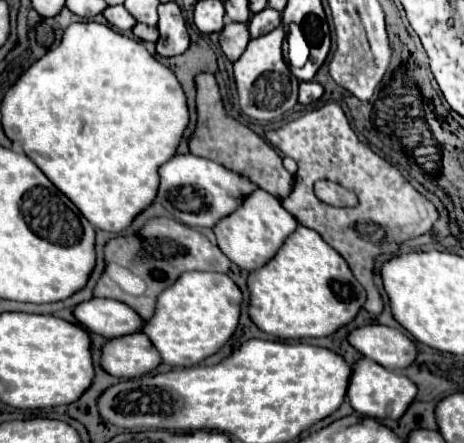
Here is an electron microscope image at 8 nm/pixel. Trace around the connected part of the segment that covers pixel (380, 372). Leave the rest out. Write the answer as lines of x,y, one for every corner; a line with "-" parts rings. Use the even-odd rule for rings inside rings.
362,359
354,365
352,377
350,377
350,385
348,385
348,401
350,405
366,417
374,417
374,419
400,419
406,409
410,407
410,403
416,399
416,383
412,383
404,373
396,373
392,369
386,369
370,359

